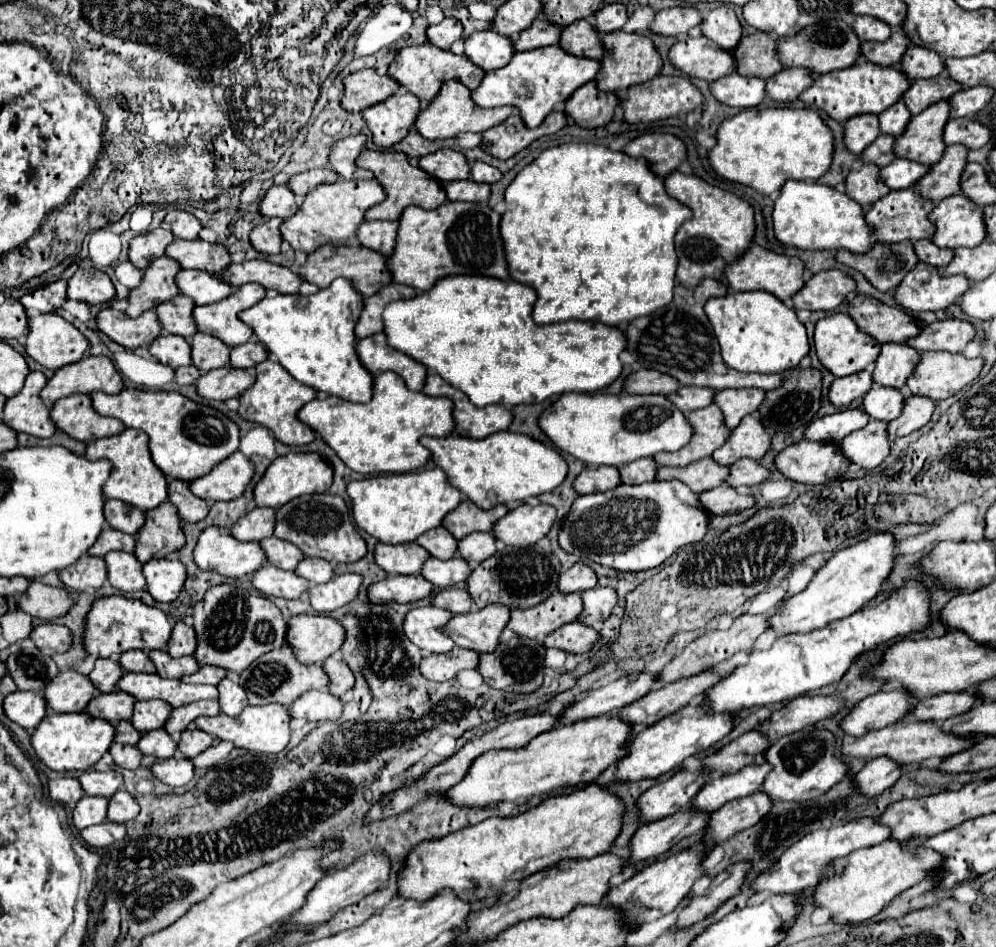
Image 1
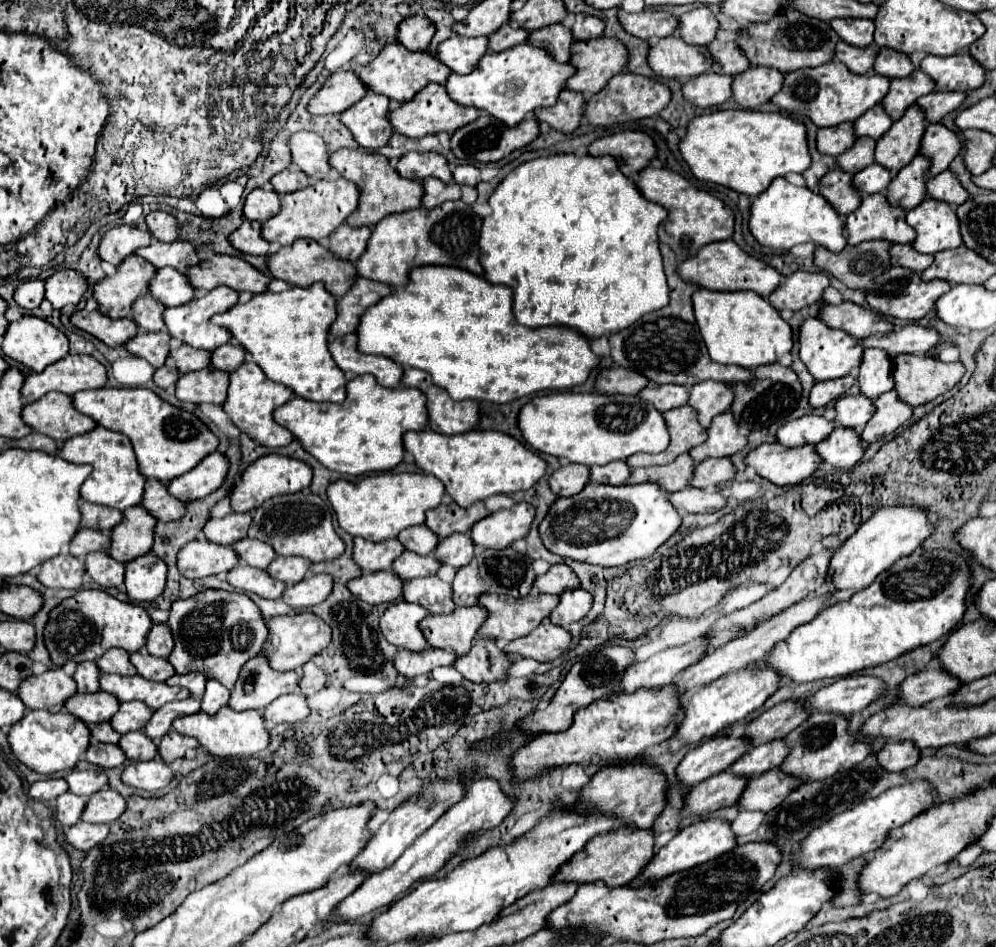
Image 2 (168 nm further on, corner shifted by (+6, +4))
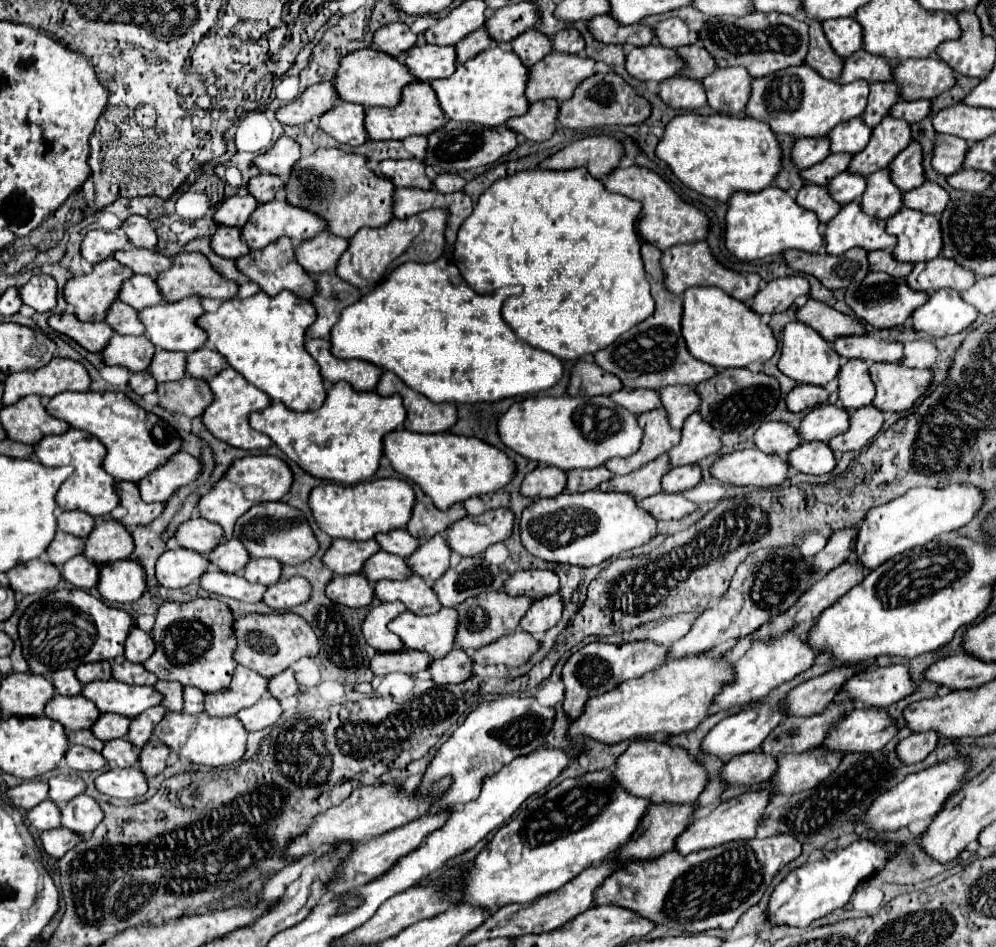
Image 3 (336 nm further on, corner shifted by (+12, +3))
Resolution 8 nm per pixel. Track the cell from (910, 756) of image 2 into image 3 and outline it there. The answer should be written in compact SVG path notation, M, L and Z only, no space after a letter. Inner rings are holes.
M936 732L910 734L908 738L900 740L896 746L898 760L904 764L916 764L916 762L924 760L936 748L936 742L938 742Z

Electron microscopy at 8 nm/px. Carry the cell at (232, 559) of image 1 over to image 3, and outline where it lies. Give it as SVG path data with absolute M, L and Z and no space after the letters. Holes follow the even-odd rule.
M188 548L166 550L156 562L156 578L166 588L184 588L208 572L210 560L206 554Z

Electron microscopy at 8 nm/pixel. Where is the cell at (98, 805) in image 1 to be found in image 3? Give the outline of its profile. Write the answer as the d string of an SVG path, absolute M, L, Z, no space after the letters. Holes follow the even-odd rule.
M46 798L42 804L28 812L28 822L38 830L52 830L60 826L60 808L56 802Z

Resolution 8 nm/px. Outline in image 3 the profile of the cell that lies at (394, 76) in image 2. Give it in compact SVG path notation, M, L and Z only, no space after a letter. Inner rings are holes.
M364 48L364 50L356 50L356 52L344 56L344 60L340 62L340 68L336 72L334 86L336 86L340 100L344 100L344 102L354 102L354 104L362 104L362 106L394 108L402 98L404 86L408 86L412 82L416 82L416 78L406 68L406 64L398 62L394 56L390 56L382 50Z

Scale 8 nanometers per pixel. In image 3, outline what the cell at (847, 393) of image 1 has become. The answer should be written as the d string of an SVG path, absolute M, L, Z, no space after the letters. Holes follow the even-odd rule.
M798 384L788 396L786 404L788 410L792 412L804 412L810 408L816 408L820 404L826 404L830 398L830 392L822 386L812 386L812 384Z

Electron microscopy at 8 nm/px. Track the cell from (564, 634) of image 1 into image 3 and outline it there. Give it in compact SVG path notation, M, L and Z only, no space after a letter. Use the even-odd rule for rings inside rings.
M516 630L512 636L502 636L496 644L488 644L488 648L480 648L474 652L472 660L476 664L506 664L510 668L526 664L540 650L540 642L524 632Z

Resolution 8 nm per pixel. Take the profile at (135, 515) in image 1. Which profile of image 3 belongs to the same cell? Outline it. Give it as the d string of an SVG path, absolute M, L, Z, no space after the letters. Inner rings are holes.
M80 510L58 512L58 528L68 534L88 538L88 532L94 530L94 524L96 524L94 518L86 512L80 512Z

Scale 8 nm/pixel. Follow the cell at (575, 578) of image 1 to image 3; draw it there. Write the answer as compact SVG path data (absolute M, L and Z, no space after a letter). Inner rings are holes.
M520 570L508 578L506 592L510 596L532 596L540 600L560 590L560 578L552 570Z

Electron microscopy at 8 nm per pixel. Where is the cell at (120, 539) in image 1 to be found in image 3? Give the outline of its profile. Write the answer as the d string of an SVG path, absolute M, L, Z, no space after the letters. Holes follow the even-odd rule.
M58 532L56 540L48 546L48 560L70 560L78 554L84 554L84 540L78 536L70 536L66 532Z

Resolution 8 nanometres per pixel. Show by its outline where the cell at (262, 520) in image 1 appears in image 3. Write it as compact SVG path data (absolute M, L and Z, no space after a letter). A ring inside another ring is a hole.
M190 518L178 528L176 540L188 550L208 554L224 540L224 530L216 522L208 522L204 518Z

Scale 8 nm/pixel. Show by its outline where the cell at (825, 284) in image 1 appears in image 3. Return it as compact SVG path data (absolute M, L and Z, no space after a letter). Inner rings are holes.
M788 276L788 278L776 278L768 282L752 302L752 310L758 314L776 314L786 312L798 296L804 296L810 292L810 284L804 276Z

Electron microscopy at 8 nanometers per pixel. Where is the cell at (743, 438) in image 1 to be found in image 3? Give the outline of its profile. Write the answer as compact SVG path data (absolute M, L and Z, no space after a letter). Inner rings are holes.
M694 412L692 416L688 416L682 428L680 444L672 448L668 456L674 466L684 466L684 464L694 464L706 456L718 454L720 450L722 450L720 436L698 412Z

